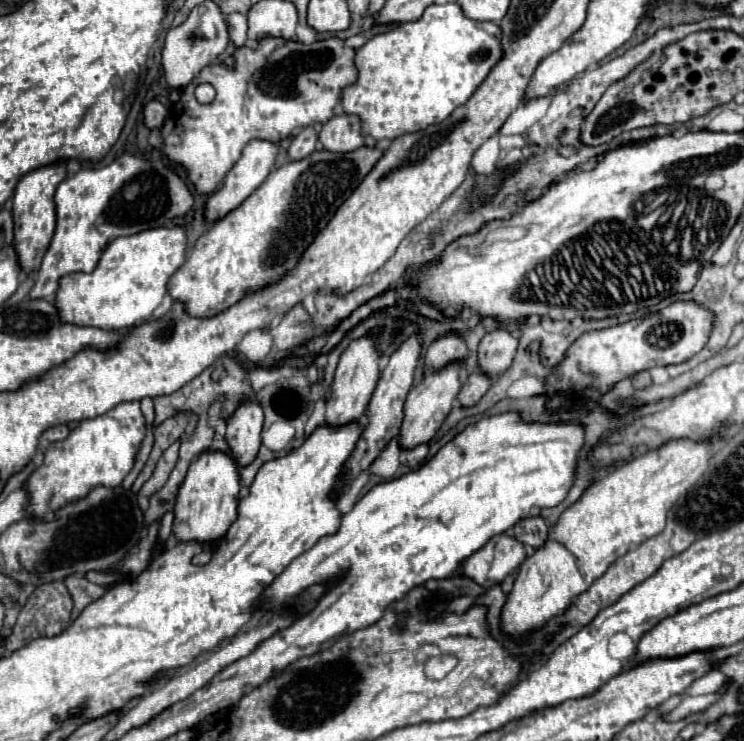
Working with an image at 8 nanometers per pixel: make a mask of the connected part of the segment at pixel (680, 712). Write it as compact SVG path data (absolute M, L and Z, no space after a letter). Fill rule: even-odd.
M721 687L717 693L699 695L699 697L687 697L687 695L685 695L685 697L681 699L681 703L679 703L673 711L669 711L669 713L665 715L665 719L667 719L667 721L679 721L679 719L689 717L689 715L693 715L693 713L697 713L697 711L707 709L711 703L715 703L715 701L721 697L723 689L725 689L725 687Z

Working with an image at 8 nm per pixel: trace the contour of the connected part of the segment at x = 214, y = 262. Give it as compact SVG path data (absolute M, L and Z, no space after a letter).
M365 145L349 153L333 153L321 149L301 161L287 161L279 169L273 169L263 185L259 185L237 209L233 209L221 221L215 221L215 225L211 225L209 231L197 239L185 265L169 279L167 287L171 297L183 301L191 317L209 317L237 303L247 291L257 291L281 279L289 269L297 265L305 247L327 225L327 221L347 199L347 195L357 189L357 185L365 179L365 175L373 169L381 155L383 149Z

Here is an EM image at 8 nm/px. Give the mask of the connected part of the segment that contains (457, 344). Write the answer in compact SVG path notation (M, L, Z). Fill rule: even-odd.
M451 331L431 343L431 347L425 353L425 367L439 369L453 361L461 361L465 357L467 357L465 339L459 333Z

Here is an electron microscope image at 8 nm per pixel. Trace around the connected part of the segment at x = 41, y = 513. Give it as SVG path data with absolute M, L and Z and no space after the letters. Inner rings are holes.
M137 401L119 403L105 415L81 421L67 439L47 447L43 467L35 469L27 479L27 489L31 495L29 517L53 519L57 509L83 499L93 487L119 487L135 463L143 437L145 417Z

